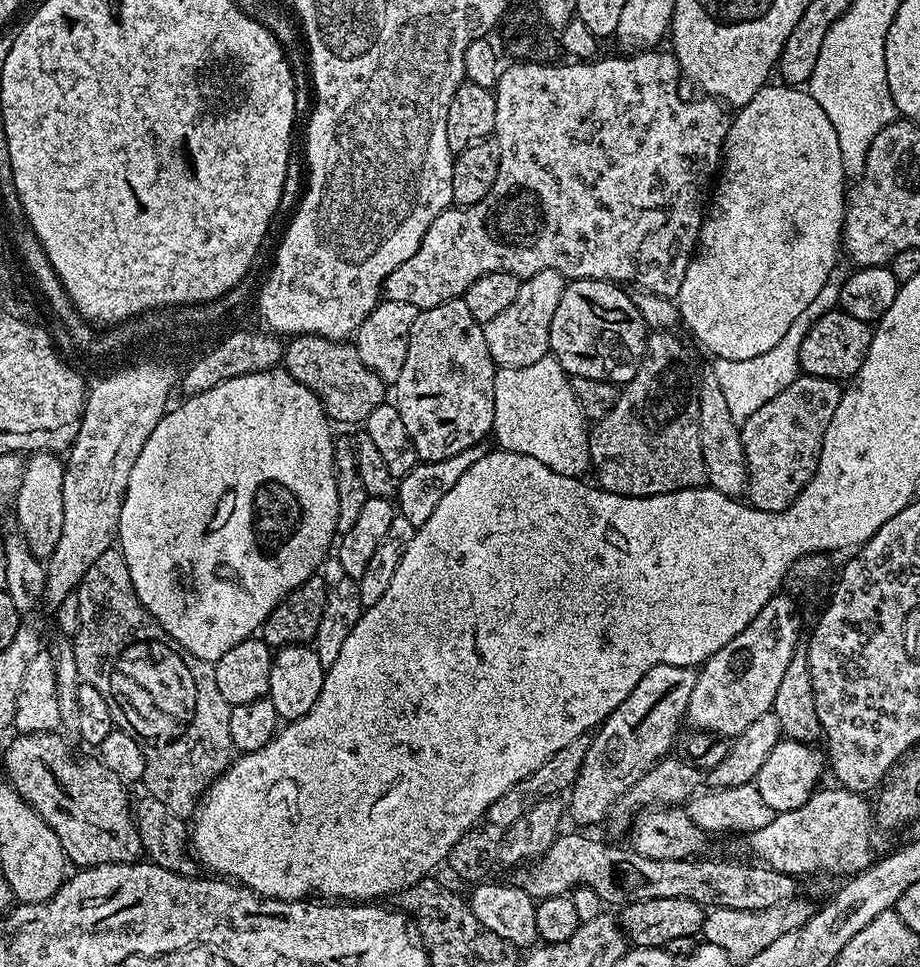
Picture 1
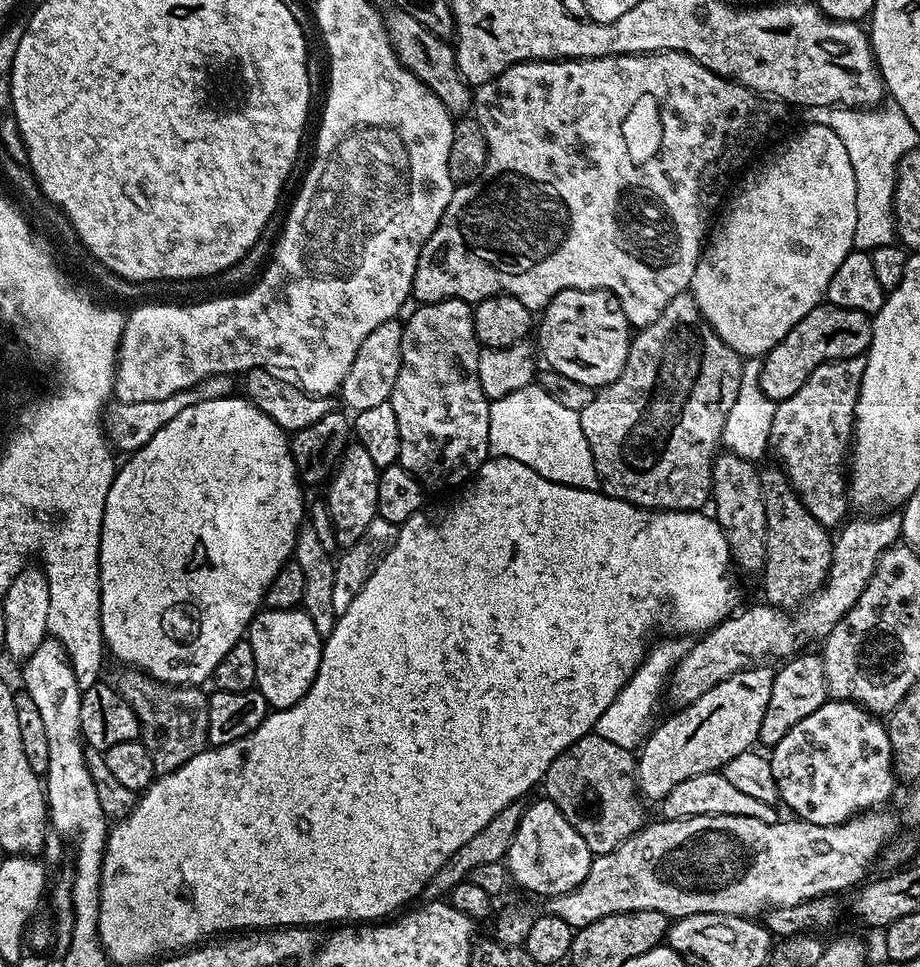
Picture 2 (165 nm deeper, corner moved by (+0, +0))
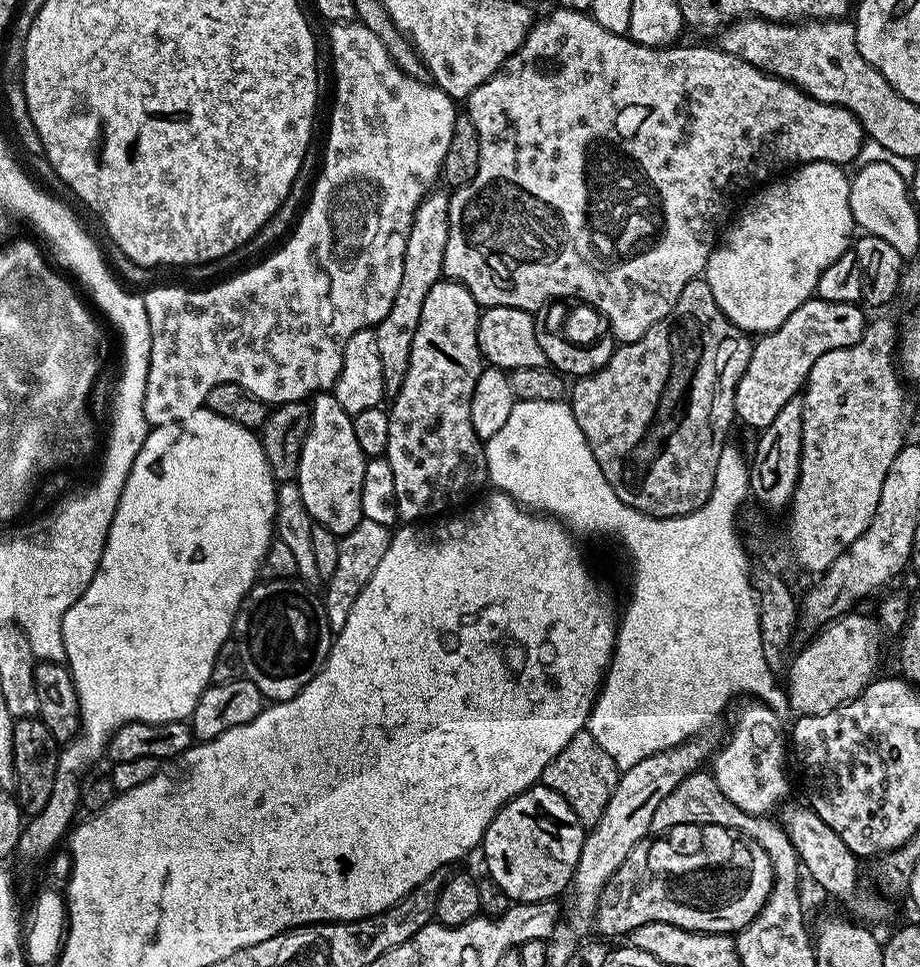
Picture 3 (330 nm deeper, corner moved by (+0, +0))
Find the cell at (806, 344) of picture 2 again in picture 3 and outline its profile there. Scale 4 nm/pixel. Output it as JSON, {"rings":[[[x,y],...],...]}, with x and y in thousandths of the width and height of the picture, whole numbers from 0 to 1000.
{"rings":[[[884,308],[867,316],[867,321],[850,333],[850,337],[840,343],[829,344],[818,355],[815,374],[798,407],[800,434],[821,445],[837,441],[837,436],[841,436],[841,431],[850,425],[850,420],[854,420],[859,412],[871,408],[885,374],[889,374],[893,366],[928,358],[937,350],[941,338],[938,322],[940,320],[934,313],[916,314]]]}

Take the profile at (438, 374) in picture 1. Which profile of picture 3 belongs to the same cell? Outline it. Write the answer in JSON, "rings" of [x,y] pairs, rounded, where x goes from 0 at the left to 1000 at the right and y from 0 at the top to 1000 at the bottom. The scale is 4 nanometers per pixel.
{"rings":[[[486,287],[467,296],[467,304],[463,304],[463,312],[459,312],[459,329],[454,329],[450,358],[446,358],[446,378],[433,407],[425,415],[426,422],[421,423],[424,457],[420,475],[424,478],[424,486],[428,486],[430,533],[436,539],[457,540],[499,526],[508,513],[515,512],[525,501],[532,499],[527,460],[520,449],[515,449],[511,436],[511,412],[515,412],[515,399],[524,384],[520,358],[523,322],[505,294]]]}

